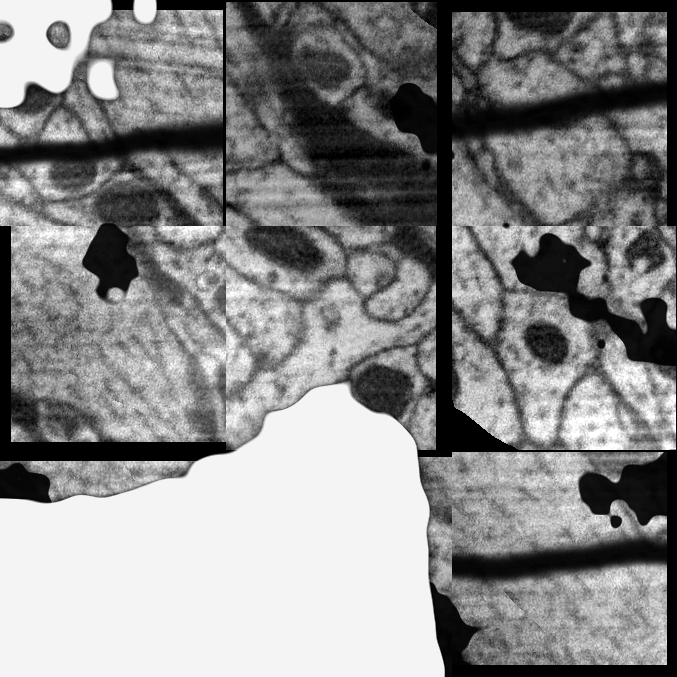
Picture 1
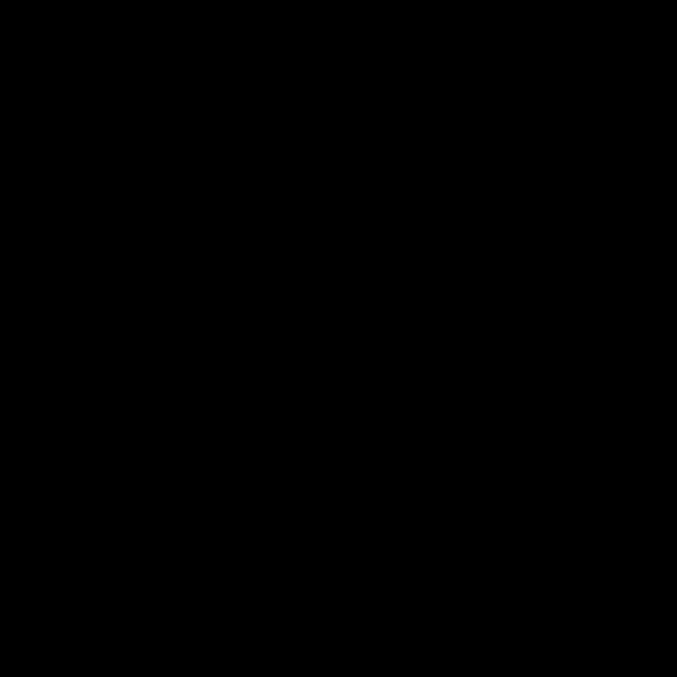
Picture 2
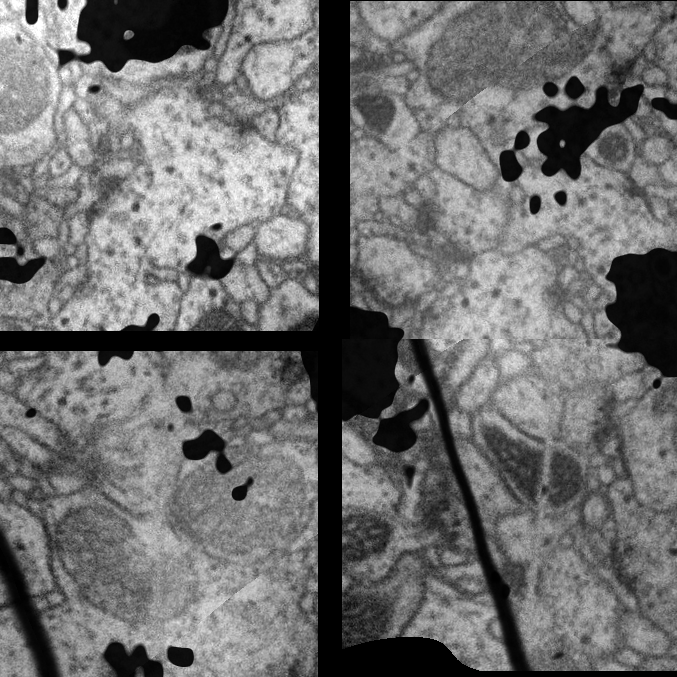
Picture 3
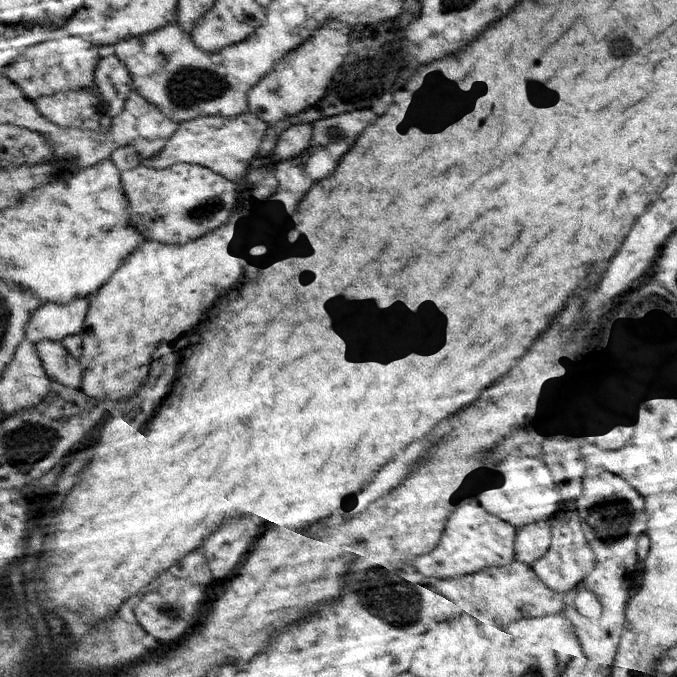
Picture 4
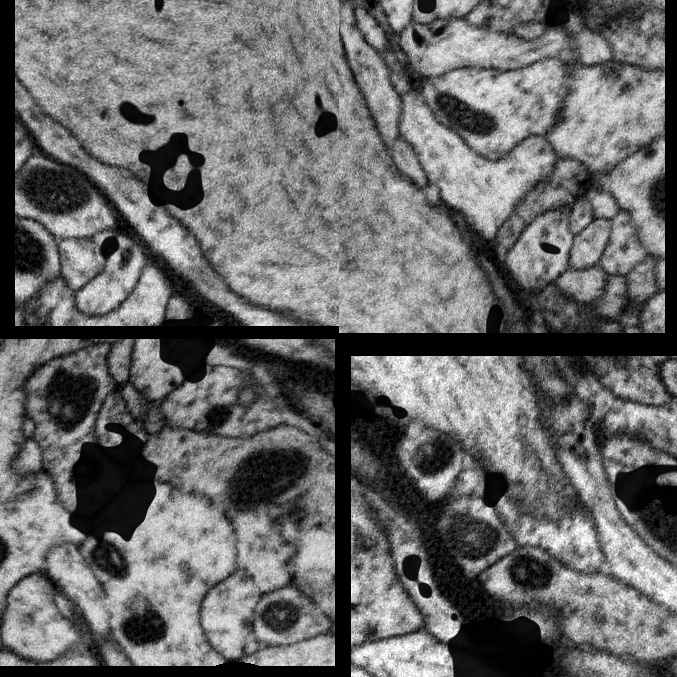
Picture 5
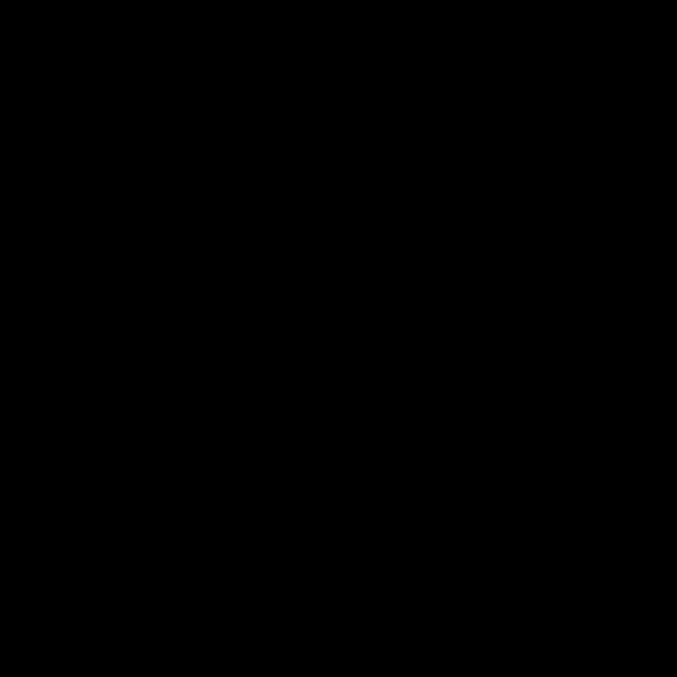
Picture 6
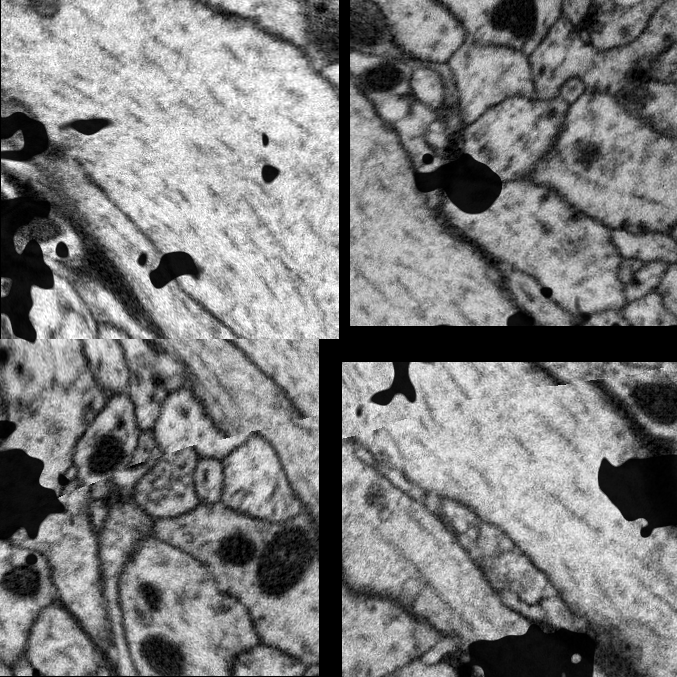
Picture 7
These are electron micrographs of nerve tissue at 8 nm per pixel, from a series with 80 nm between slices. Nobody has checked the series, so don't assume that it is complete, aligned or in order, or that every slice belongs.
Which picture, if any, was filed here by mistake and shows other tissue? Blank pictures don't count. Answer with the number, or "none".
3

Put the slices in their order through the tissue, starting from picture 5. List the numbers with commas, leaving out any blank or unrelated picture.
5, 1, 4, 7

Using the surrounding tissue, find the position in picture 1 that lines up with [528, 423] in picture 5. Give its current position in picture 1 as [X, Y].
[143, 371]

